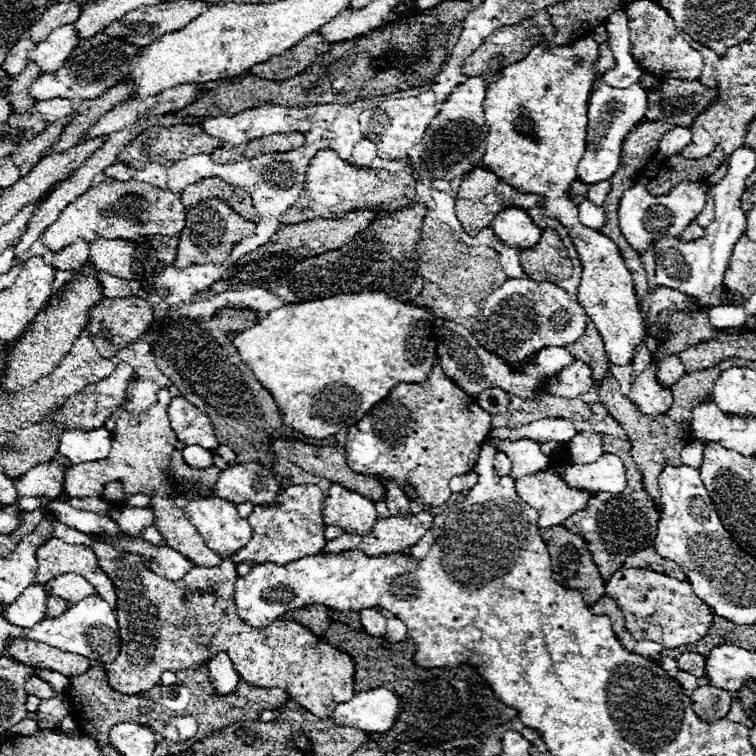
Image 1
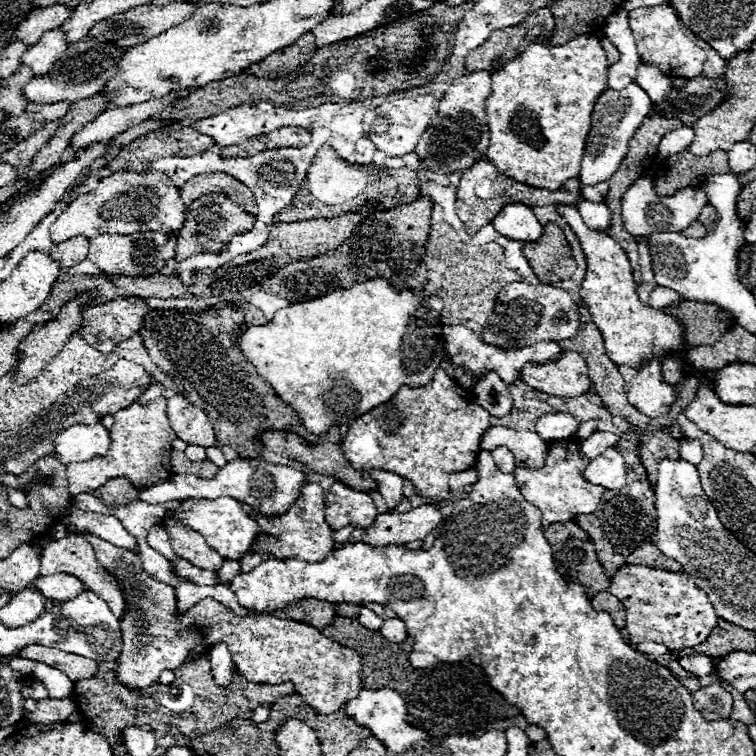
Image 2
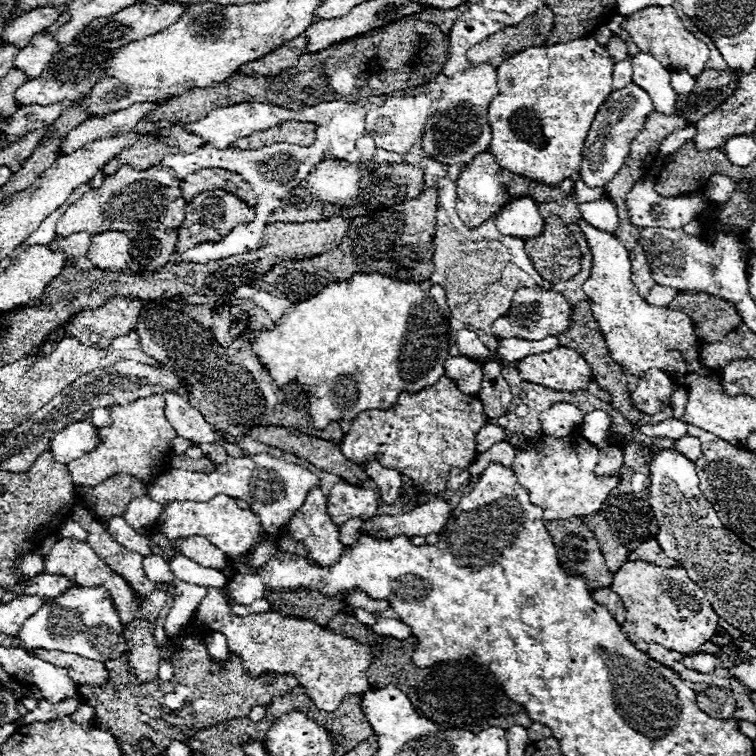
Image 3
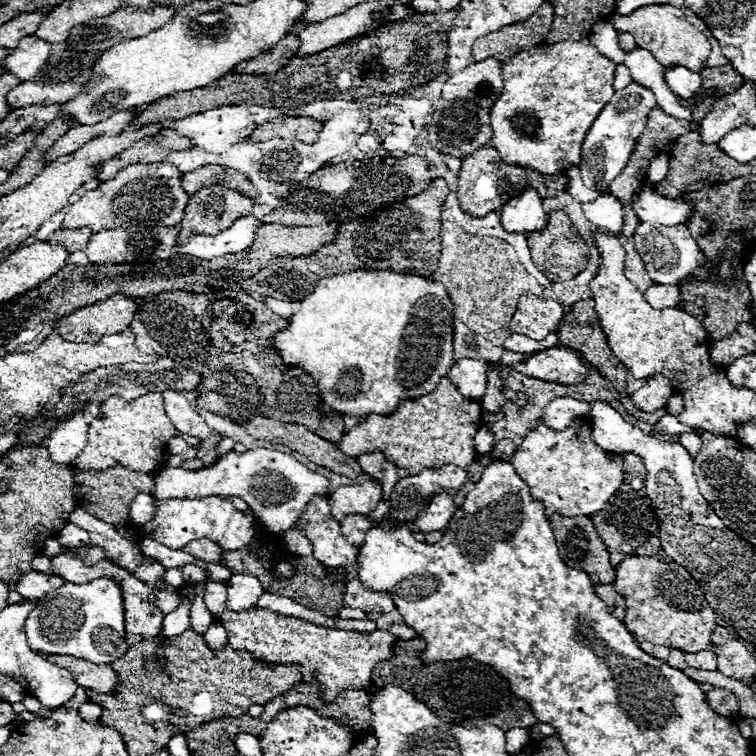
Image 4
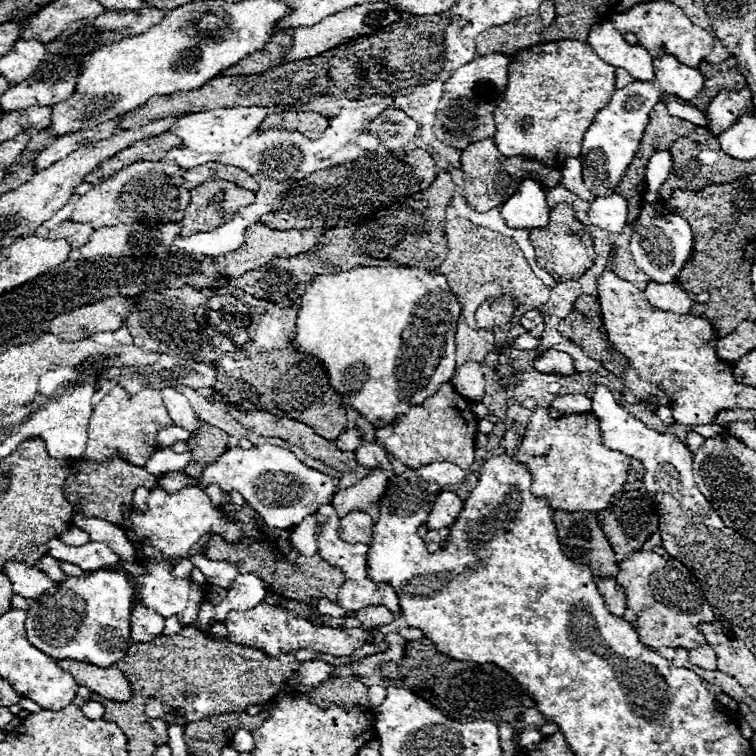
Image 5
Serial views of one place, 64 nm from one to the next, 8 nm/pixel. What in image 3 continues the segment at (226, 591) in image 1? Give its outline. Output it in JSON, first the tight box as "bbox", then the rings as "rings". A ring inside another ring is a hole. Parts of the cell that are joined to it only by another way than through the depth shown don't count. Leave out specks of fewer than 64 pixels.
{"bbox":[70,508,374,710],"rings":[[[78,508],[76,512],[72,512],[70,518],[74,522],[78,522],[88,532],[88,544],[92,546],[92,550],[110,568],[116,568],[116,572],[120,572],[120,576],[124,576],[130,584],[134,584],[140,598],[144,598],[144,594],[148,594],[152,590],[164,590],[166,592],[164,584],[154,584],[144,576],[144,572],[142,572],[142,554],[126,550],[122,544],[118,544],[108,534],[108,530],[90,516],[88,510]],[[208,588],[208,594],[198,606],[200,622],[188,624],[186,634],[206,636],[208,632],[224,632],[230,652],[242,656],[244,666],[252,676],[264,674],[294,674],[300,680],[300,686],[308,690],[312,702],[324,710],[336,710],[346,694],[362,694],[370,690],[368,684],[368,666],[374,656],[374,648],[346,638],[326,628],[318,626],[314,620],[306,618],[286,618],[276,612],[262,612],[250,616],[236,616],[220,588]],[[134,622],[132,626],[128,626],[126,652],[130,654],[132,668],[140,682],[148,682],[158,676],[158,662],[162,654],[154,644],[154,634],[150,632],[148,622]]]}

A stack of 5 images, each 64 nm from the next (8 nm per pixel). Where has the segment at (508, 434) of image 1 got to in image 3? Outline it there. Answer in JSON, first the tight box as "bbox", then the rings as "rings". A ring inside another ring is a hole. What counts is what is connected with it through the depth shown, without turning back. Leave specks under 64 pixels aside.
{"bbox":[539,402,584,438],"rings":[[[556,402],[548,410],[544,410],[539,416],[542,430],[556,438],[568,436],[572,428],[576,428],[582,422],[584,414],[576,404],[568,402]]]}

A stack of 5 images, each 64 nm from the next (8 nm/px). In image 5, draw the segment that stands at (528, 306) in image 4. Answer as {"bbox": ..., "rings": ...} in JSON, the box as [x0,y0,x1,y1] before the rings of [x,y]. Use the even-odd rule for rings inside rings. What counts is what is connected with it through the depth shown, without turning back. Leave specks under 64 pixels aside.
{"bbox":[522,310,544,338],"rings":[[[530,310],[530,312],[526,312],[524,318],[522,318],[522,326],[524,326],[526,330],[530,330],[534,336],[540,338],[540,336],[542,336],[542,330],[544,330],[544,318],[542,318],[540,312]]]}

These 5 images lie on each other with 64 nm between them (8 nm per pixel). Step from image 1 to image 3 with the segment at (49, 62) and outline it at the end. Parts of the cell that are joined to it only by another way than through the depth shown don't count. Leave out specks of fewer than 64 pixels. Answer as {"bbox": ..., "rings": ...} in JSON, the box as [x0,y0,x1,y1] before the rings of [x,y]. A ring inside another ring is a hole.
{"bbox":[14,34,58,78],"rings":[[[36,34],[14,58],[14,68],[22,70],[28,78],[36,78],[42,74],[46,64],[58,50],[58,42],[52,36]]]}

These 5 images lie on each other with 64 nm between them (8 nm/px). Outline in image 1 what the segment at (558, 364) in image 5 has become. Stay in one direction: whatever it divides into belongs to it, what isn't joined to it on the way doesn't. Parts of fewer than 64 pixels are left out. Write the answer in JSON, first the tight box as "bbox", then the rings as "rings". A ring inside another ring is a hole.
{"bbox":[544,360,592,398],"rings":[[[574,360],[570,366],[562,368],[556,376],[544,384],[546,394],[562,396],[562,398],[576,398],[592,388],[592,370],[582,360]]]}

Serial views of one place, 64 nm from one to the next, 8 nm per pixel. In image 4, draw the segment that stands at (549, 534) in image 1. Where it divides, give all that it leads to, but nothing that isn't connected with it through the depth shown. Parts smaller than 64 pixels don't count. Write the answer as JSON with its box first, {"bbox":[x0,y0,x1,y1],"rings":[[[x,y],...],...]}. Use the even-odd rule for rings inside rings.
{"bbox":[550,514,616,584],"rings":[[[552,514],[550,516],[552,522],[552,530],[554,536],[558,540],[558,548],[560,548],[560,556],[564,558],[564,562],[572,568],[584,568],[590,576],[590,580],[594,584],[612,584],[616,570],[610,564],[610,554],[600,538],[600,534],[596,532],[594,522],[588,516],[560,516],[560,514]]]}

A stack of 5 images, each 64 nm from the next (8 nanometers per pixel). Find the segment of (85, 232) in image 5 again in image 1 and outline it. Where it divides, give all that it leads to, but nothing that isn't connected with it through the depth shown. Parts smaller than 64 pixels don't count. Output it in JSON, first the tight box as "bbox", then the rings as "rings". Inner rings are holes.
{"bbox":[52,240,90,270],"rings":[[[76,240],[70,246],[64,246],[62,250],[54,252],[52,256],[52,266],[58,270],[74,270],[80,264],[88,262],[88,248],[90,244],[86,240]]]}

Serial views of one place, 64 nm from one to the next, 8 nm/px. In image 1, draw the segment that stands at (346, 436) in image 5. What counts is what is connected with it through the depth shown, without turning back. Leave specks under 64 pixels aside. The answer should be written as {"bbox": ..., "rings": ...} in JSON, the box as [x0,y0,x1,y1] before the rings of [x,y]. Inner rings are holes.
{"bbox":[344,364,490,508],"rings":[[[436,364],[426,382],[398,384],[372,412],[350,426],[344,450],[348,466],[354,472],[388,476],[402,488],[414,486],[410,498],[432,508],[448,500],[448,480],[452,476],[474,470],[478,452],[490,430],[490,414],[478,406],[474,396],[444,376],[444,370]]]}

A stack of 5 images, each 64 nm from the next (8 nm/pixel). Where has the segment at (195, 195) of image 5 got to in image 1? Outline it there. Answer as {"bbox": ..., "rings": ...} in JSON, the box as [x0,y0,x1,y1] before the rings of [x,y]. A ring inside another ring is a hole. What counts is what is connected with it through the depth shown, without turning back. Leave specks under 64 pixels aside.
{"bbox":[176,198,254,268],"rings":[[[208,198],[198,202],[194,208],[186,212],[186,226],[180,232],[178,238],[178,252],[176,252],[176,268],[184,268],[188,264],[212,260],[212,262],[224,262],[232,250],[232,244],[240,242],[242,238],[252,236],[254,222],[244,220],[240,214],[236,214],[224,200],[220,198]]]}

